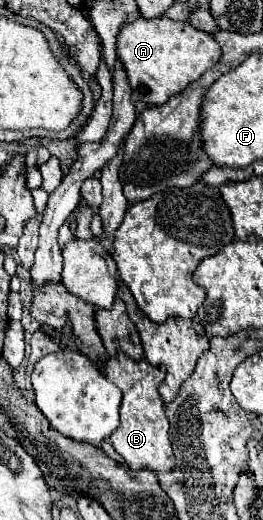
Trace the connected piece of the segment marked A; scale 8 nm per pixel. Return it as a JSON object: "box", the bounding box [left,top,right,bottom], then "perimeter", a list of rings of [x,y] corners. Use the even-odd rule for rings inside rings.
{"box":[116,16,222,106],"perimeter":[[[166,16],[152,20],[136,18],[132,24],[124,24],[118,34],[116,52],[128,72],[128,80],[136,96],[134,100],[144,102],[146,106],[168,102],[170,96],[180,94],[190,82],[196,82],[222,56],[212,34],[198,30],[188,22],[174,22]]]}

